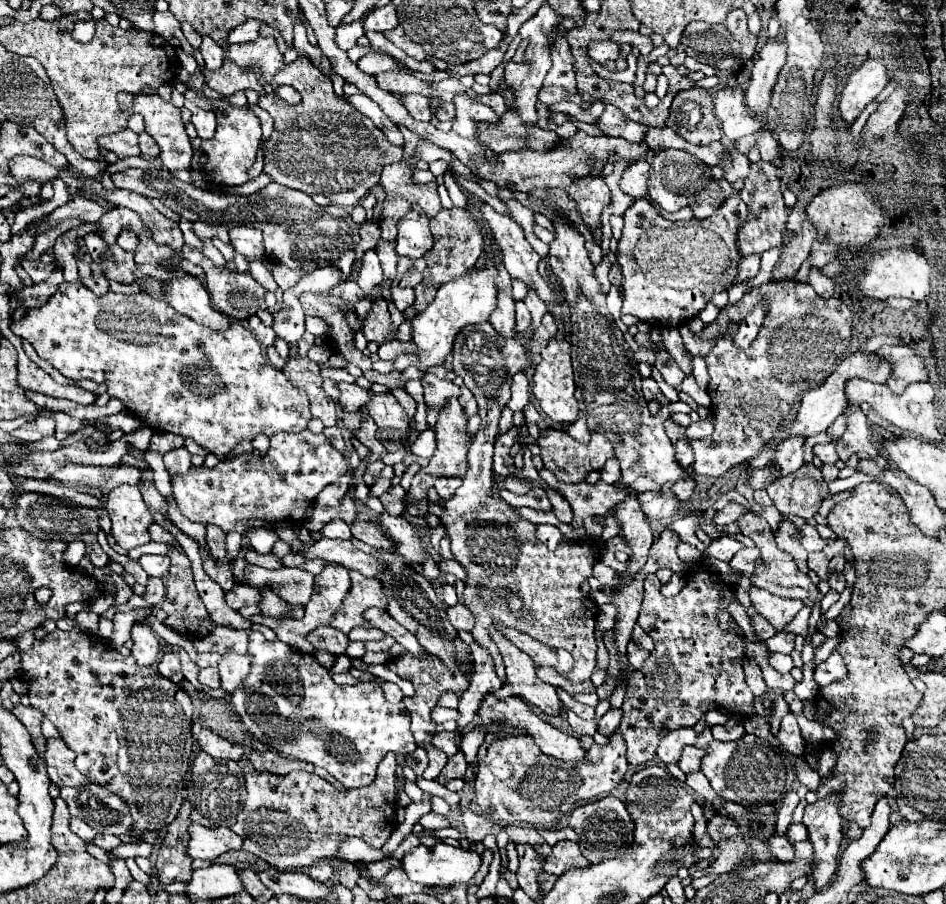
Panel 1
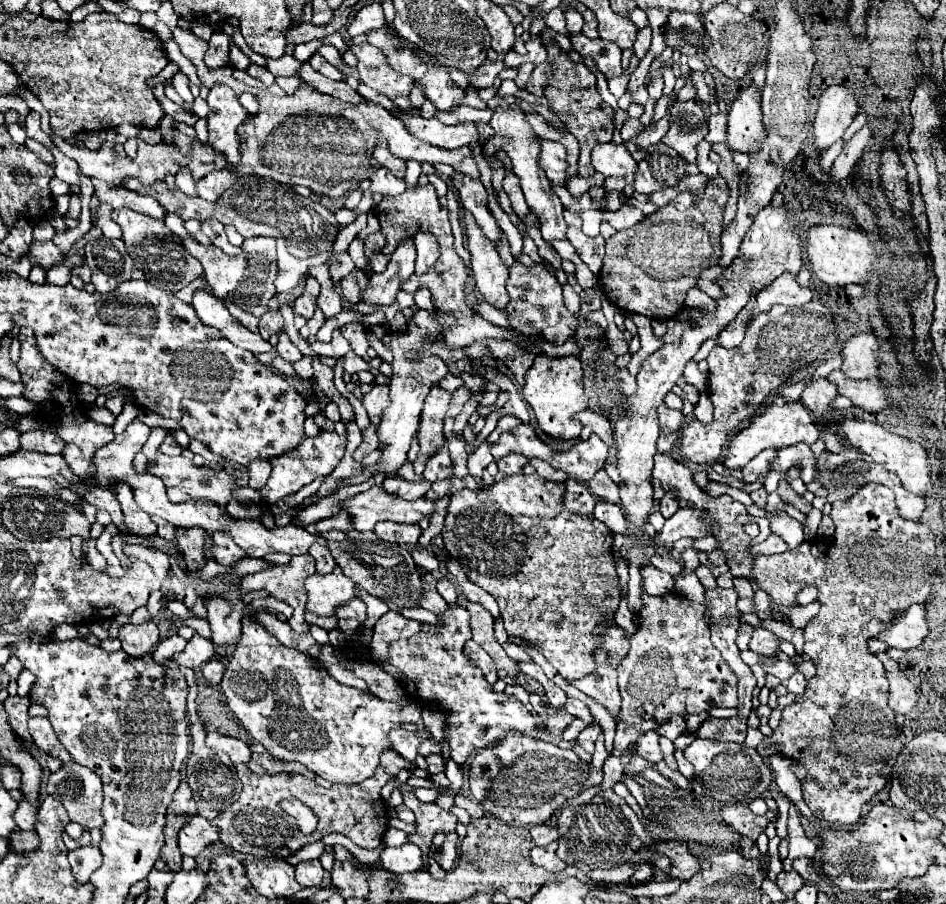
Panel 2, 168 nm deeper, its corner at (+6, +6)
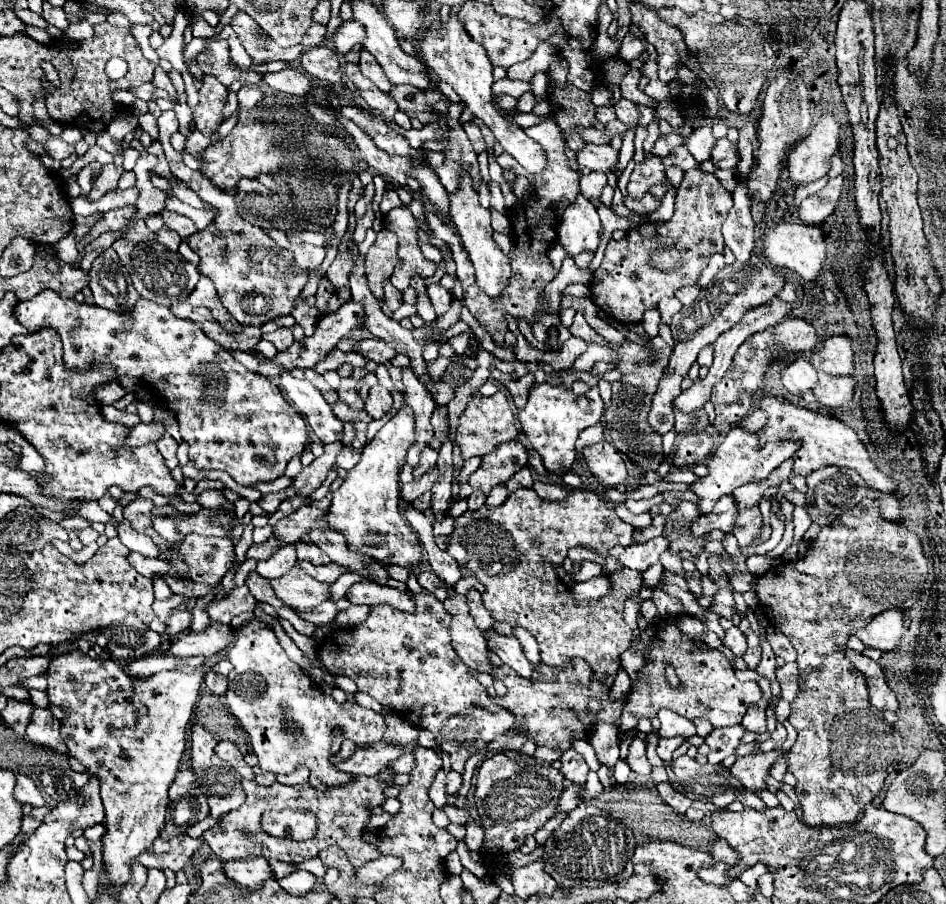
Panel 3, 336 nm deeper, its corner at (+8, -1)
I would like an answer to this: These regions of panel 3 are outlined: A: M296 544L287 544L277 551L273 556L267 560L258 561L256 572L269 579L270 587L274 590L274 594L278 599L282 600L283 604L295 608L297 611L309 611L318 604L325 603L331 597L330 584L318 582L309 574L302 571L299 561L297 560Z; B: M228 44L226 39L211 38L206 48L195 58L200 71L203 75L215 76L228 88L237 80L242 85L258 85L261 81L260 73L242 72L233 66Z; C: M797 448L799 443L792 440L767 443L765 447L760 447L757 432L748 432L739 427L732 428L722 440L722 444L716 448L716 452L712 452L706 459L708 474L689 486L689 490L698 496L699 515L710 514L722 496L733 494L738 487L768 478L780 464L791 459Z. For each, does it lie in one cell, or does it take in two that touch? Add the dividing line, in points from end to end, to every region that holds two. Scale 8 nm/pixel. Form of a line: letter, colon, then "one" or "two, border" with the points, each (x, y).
A: two, border (297, 560), (283, 574), (269, 579)
B: one
C: one

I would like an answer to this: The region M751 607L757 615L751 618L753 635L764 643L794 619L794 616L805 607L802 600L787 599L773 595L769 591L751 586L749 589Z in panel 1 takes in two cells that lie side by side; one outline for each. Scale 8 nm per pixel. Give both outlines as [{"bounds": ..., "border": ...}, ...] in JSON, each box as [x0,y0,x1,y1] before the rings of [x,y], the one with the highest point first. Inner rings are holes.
[{"bounds":[749,586,805,632],"border":[[[754,586],[749,589],[749,597],[751,607],[756,609],[758,615],[766,619],[777,632],[782,632],[800,609],[805,607],[802,600],[778,597]]]},{"bounds":[751,614,777,643],"border":[[[758,614],[751,618],[751,623],[753,626],[753,635],[761,643],[764,643],[767,639],[771,639],[777,633],[776,629],[770,626],[770,623],[767,623],[766,619],[763,619]]]}]

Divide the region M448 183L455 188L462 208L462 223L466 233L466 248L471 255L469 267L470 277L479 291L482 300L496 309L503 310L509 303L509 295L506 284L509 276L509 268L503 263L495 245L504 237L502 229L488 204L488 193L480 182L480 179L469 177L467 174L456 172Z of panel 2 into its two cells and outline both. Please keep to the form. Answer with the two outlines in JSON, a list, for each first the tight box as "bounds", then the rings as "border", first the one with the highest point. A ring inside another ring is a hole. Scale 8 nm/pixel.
[{"bounds":[448,171,504,246],"border":[[[457,171],[452,178],[449,178],[448,183],[457,191],[462,211],[470,212],[482,229],[484,236],[494,246],[498,245],[504,234],[489,205],[487,205],[488,193],[480,179],[471,178],[467,174]]]},{"bounds":[462,211,509,310],"border":[[[462,211],[462,223],[466,233],[466,248],[471,255],[470,277],[482,300],[503,310],[509,303],[506,288],[509,268],[470,212]]]}]

